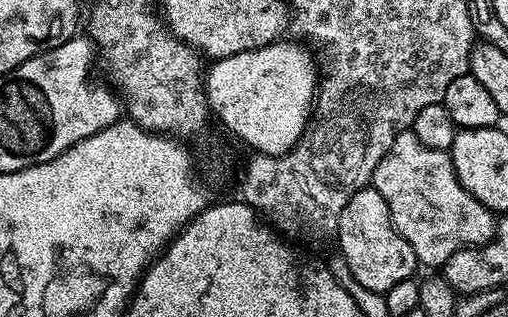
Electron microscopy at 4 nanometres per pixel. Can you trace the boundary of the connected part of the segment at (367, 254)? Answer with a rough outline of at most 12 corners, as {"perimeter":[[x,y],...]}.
{"perimeter":[[363,188],[334,233],[350,274],[381,294],[418,261],[386,198]]}

